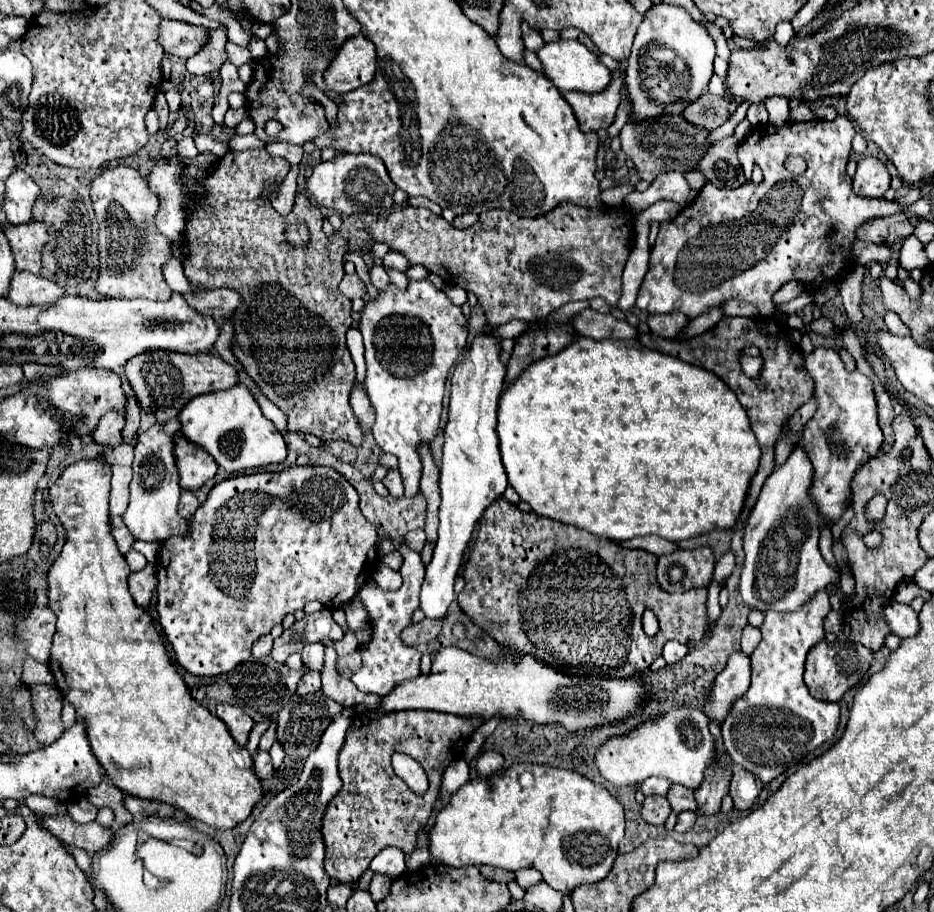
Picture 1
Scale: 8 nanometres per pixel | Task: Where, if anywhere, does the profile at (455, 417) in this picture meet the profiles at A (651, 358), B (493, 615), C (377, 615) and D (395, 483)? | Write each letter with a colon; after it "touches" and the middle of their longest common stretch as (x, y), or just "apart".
A: touches (498, 437)
B: touches (486, 509)
C: touches (421, 586)
D: apart

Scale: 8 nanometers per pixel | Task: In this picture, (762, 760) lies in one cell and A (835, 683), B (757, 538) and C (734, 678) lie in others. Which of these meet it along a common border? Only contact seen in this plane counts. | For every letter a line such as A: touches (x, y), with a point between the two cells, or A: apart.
A: touches (804, 681)
B: touches (796, 609)
C: touches (744, 693)

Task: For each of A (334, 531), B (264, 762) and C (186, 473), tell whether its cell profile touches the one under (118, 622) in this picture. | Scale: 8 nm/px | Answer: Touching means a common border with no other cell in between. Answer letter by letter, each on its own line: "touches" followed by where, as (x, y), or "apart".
A: touches (175, 662)
B: touches (253, 769)
C: apart

